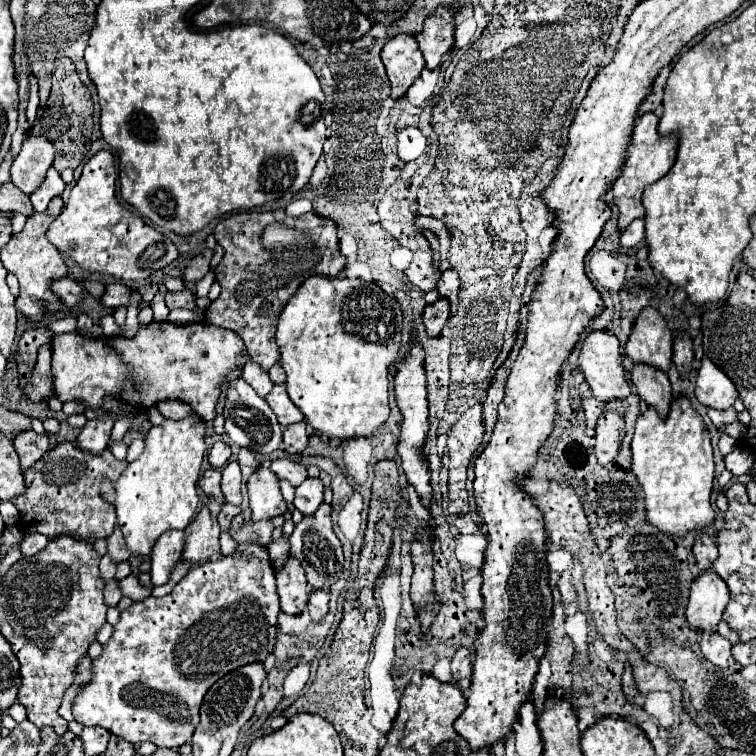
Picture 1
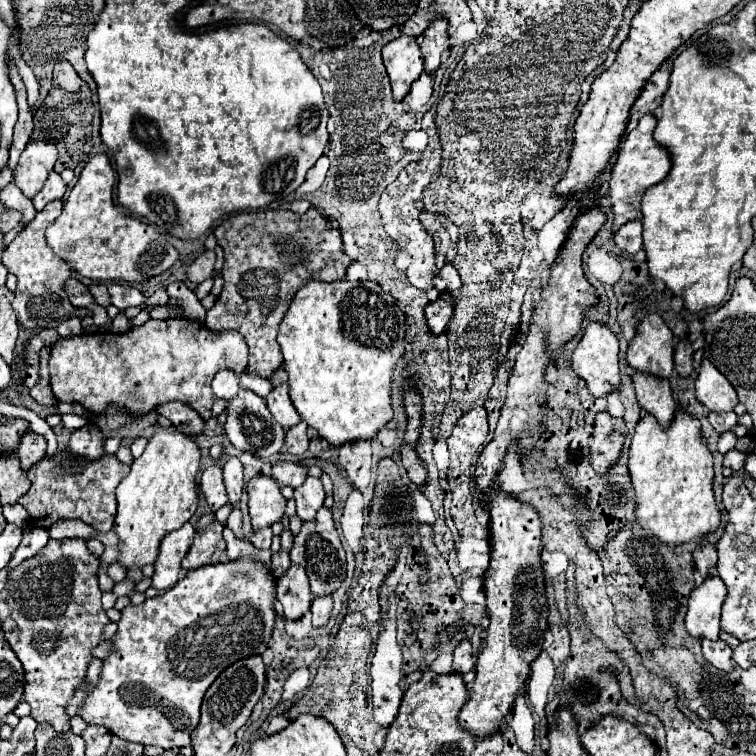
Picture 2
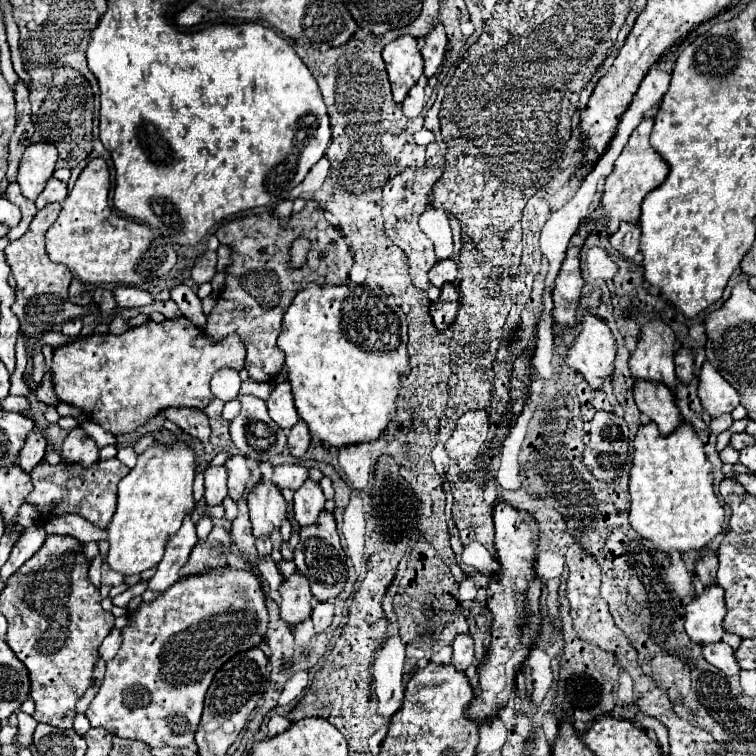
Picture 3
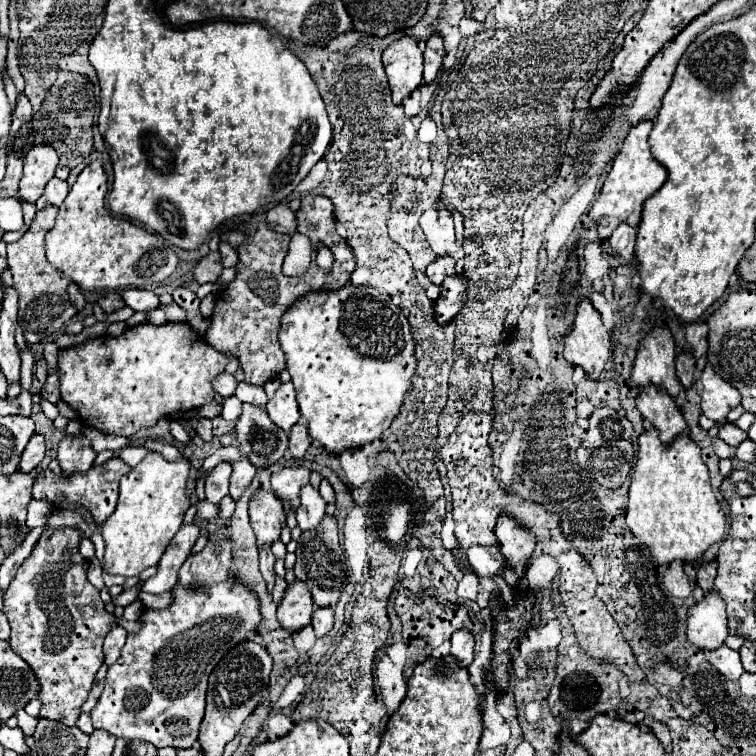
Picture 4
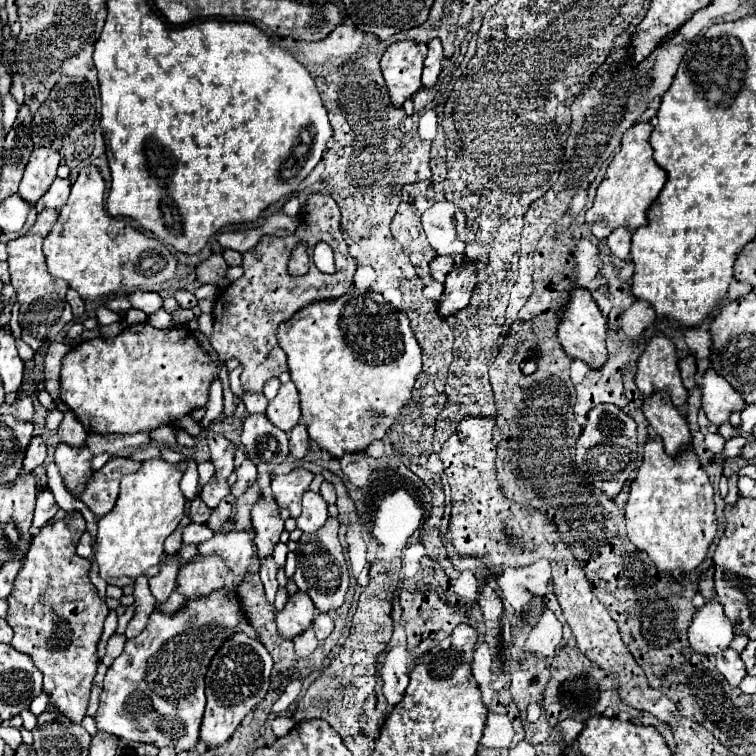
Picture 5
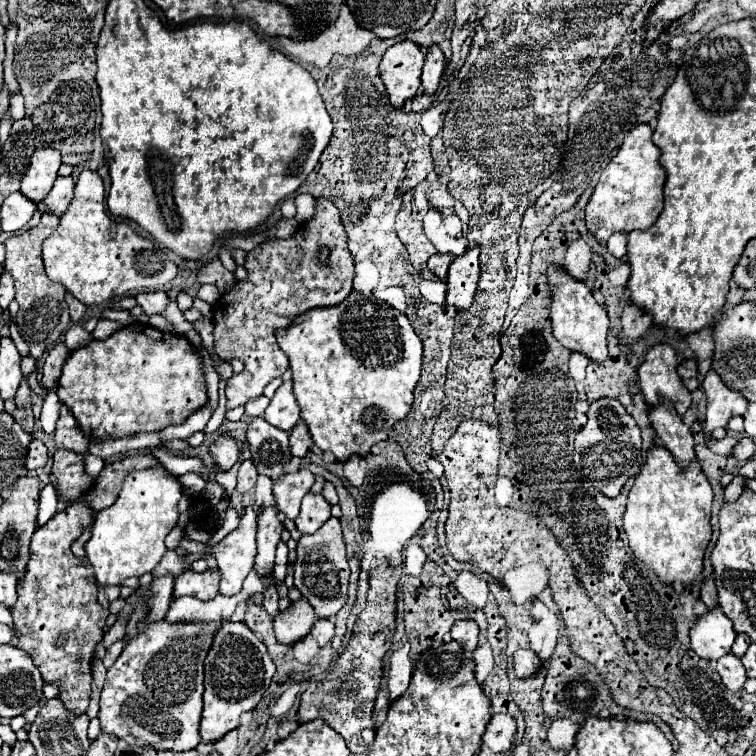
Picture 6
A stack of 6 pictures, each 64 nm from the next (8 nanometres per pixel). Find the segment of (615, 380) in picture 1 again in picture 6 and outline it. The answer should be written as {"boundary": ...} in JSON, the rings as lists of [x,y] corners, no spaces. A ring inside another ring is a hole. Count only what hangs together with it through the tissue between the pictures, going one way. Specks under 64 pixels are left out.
{"boundary":[[[556,266],[548,268],[548,282],[552,286],[550,320],[552,320],[552,330],[556,340],[570,352],[580,352],[594,362],[604,362],[608,356],[608,348],[606,348],[608,314],[604,306],[600,306],[594,300],[590,288],[584,282],[574,280],[568,272],[562,272]]]}

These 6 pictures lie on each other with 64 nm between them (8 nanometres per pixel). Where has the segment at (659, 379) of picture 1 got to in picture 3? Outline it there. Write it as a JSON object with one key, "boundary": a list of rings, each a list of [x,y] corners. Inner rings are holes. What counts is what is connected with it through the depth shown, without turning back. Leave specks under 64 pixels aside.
{"boundary":[[[636,380],[634,398],[638,410],[658,424],[662,436],[668,436],[672,430],[676,430],[682,424],[680,410],[666,384]]]}

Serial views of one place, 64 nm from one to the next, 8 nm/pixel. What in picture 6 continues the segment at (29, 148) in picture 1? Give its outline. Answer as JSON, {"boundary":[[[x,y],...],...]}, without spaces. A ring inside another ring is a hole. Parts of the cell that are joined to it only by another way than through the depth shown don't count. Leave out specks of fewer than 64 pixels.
{"boundary":[[[44,148],[44,150],[36,150],[30,158],[30,166],[22,178],[20,184],[20,192],[30,198],[32,202],[40,202],[50,190],[52,184],[58,176],[58,168],[60,168],[60,152],[52,150],[52,148]]]}

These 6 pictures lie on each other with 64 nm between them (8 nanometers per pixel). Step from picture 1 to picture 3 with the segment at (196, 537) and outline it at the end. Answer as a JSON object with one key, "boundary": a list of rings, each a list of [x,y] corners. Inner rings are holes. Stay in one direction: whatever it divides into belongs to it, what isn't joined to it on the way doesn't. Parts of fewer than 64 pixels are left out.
{"boundary":[[[214,526],[206,540],[198,540],[196,548],[192,548],[192,556],[188,558],[188,564],[180,568],[180,576],[188,574],[202,574],[210,568],[226,566],[230,554],[230,534],[222,526]]]}

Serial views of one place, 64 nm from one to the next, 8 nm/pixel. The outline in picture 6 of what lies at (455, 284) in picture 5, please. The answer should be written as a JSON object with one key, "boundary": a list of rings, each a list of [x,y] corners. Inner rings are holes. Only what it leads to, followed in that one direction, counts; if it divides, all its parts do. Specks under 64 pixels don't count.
{"boundary":[[[480,248],[466,250],[460,258],[454,258],[448,270],[448,290],[446,290],[446,306],[454,306],[458,310],[470,308],[476,292],[476,284],[480,278],[480,264],[478,264]]]}

